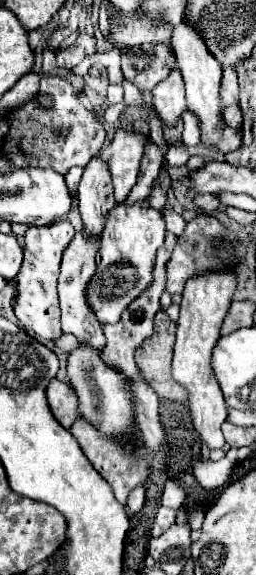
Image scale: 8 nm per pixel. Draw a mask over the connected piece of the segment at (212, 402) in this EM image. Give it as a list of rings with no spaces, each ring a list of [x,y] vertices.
[[[233,269],[205,271],[197,277],[191,277],[183,289],[181,315],[177,321],[173,377],[189,391],[189,409],[191,409],[193,425],[201,435],[201,439],[209,445],[209,449],[219,449],[225,445],[221,425],[227,417],[227,405],[221,387],[217,385],[217,377],[213,377],[211,353],[221,337],[219,329],[229,311],[235,287],[237,287],[237,275]]]

